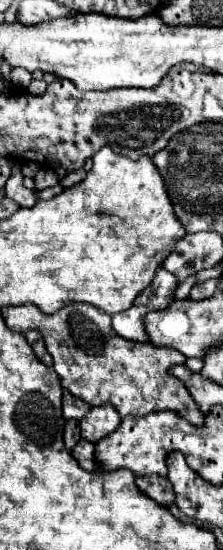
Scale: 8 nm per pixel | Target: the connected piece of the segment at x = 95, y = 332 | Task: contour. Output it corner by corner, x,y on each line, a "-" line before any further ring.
73,302
51,316
43,314
35,304
17,306
17,332
25,332
25,330
43,332
41,336
45,340
49,354
53,356
53,368
59,374
63,388
71,390
71,394
75,394
77,398
83,398
87,404
99,406
109,402
117,408
121,416
127,416
127,404
133,404
129,414
149,414
153,410
175,410
183,414
183,418
187,418
189,422
203,424
203,412
199,410
191,394
185,390
185,384
179,378
171,378
169,374
169,366
183,364
187,358
172,348
157,348
157,346
151,346
149,342
131,342
117,336
115,330
111,330
111,316
105,312
99,312
95,306

